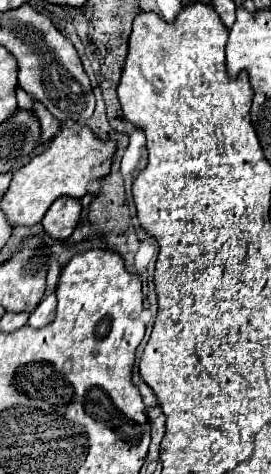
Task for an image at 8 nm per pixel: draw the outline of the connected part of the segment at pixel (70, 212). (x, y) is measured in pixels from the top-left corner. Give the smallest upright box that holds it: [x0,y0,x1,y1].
[41,197,81,239]

